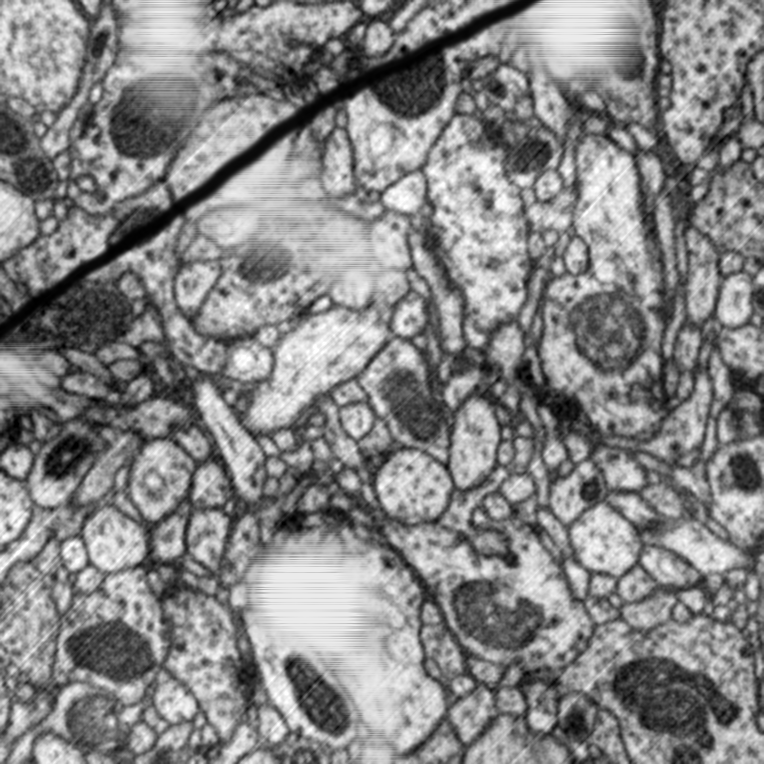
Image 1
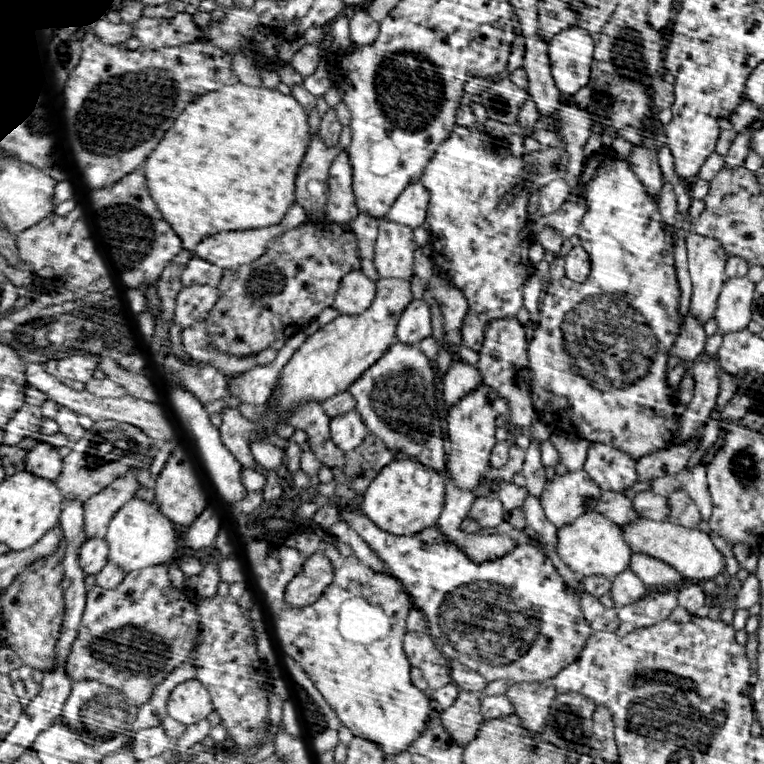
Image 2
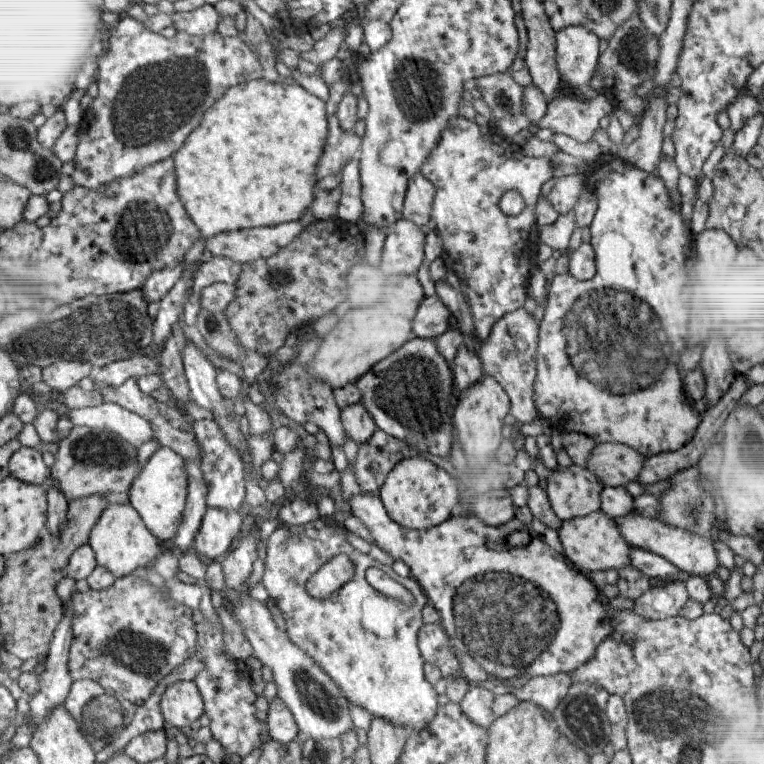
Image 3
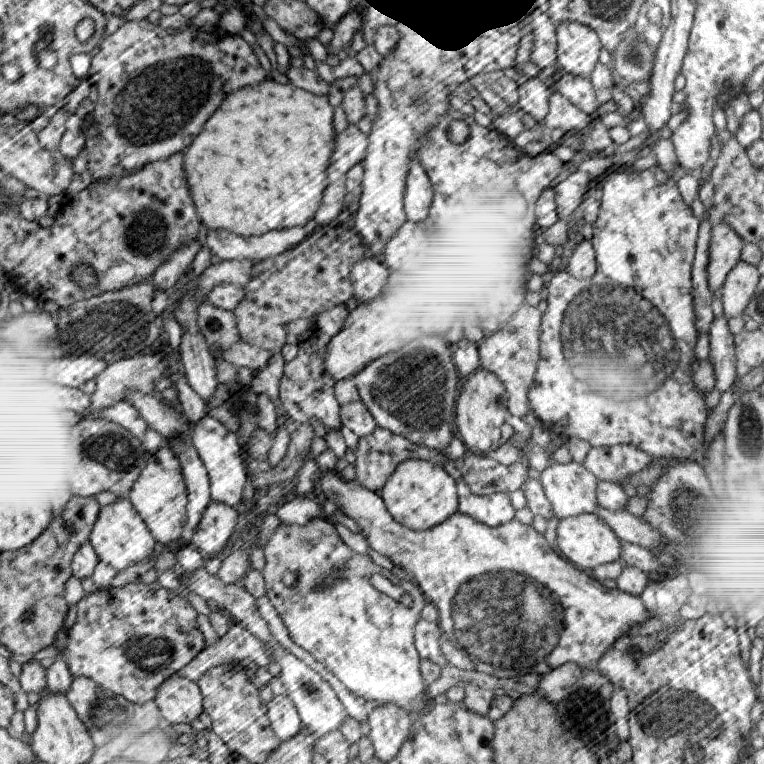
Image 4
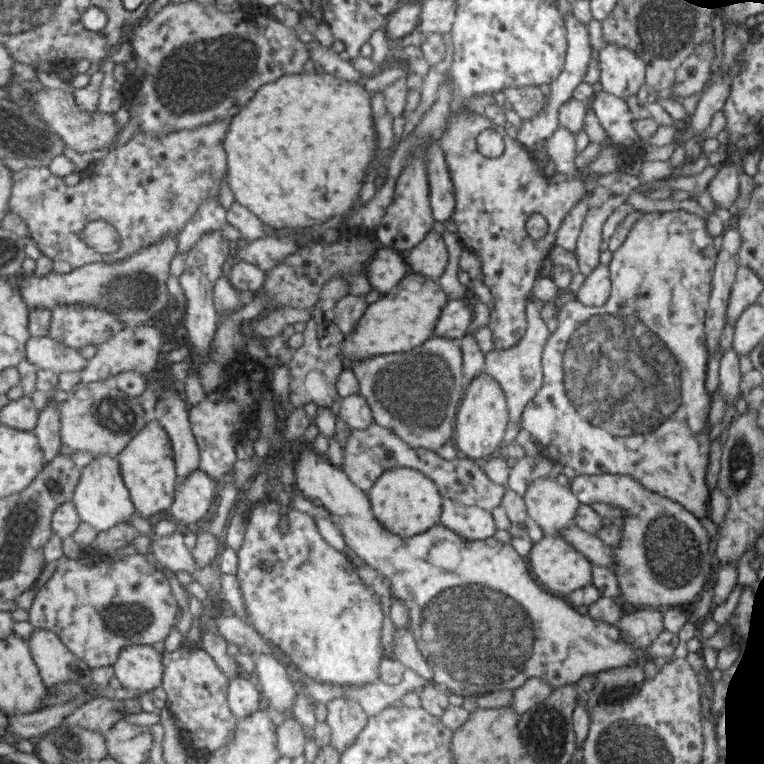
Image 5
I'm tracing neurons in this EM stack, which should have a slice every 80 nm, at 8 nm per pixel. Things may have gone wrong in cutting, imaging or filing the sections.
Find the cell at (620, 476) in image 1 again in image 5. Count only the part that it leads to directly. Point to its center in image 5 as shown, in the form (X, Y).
(663, 559)

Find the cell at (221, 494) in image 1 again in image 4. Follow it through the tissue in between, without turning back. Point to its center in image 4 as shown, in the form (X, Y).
(220, 449)

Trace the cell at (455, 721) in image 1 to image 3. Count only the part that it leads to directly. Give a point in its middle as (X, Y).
(477, 703)

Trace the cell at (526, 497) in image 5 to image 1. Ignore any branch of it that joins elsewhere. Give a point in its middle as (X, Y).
(582, 487)

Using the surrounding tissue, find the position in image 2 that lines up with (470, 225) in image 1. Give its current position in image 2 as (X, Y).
(469, 234)

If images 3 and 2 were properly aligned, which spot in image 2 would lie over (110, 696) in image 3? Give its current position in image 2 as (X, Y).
(116, 694)

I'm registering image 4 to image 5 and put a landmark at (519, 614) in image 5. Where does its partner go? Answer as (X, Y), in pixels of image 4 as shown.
(548, 594)

